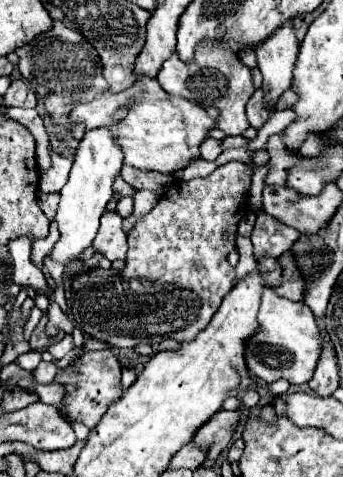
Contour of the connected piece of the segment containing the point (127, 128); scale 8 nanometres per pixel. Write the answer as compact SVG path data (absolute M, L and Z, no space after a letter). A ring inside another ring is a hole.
M141 79L133 89L125 89L123 93L101 93L91 103L77 103L71 111L71 127L77 123L85 123L87 129L107 127L115 133L117 143L125 151L125 163L137 169L159 171L159 173L175 173L185 169L189 161L199 159L199 145L209 137L209 131L217 127L217 111L215 107L201 107L197 103L189 103L185 97L169 95L161 89L157 79ZM119 107L129 107L129 113L123 121L115 123L113 113Z

